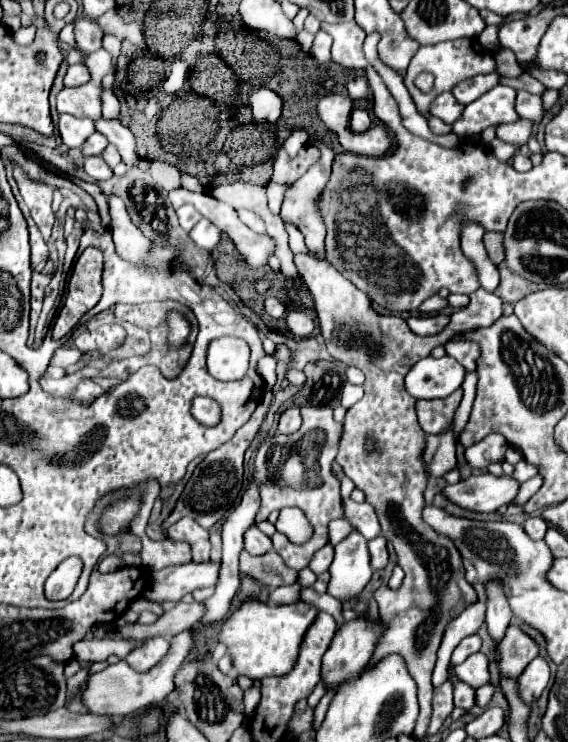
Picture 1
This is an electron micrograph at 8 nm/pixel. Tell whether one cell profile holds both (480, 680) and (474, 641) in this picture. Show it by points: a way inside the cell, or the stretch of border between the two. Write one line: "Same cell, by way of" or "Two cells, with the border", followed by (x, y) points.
Two cells, with the border (468, 658), (472, 654), (475, 654), (476, 652), (480, 651)

